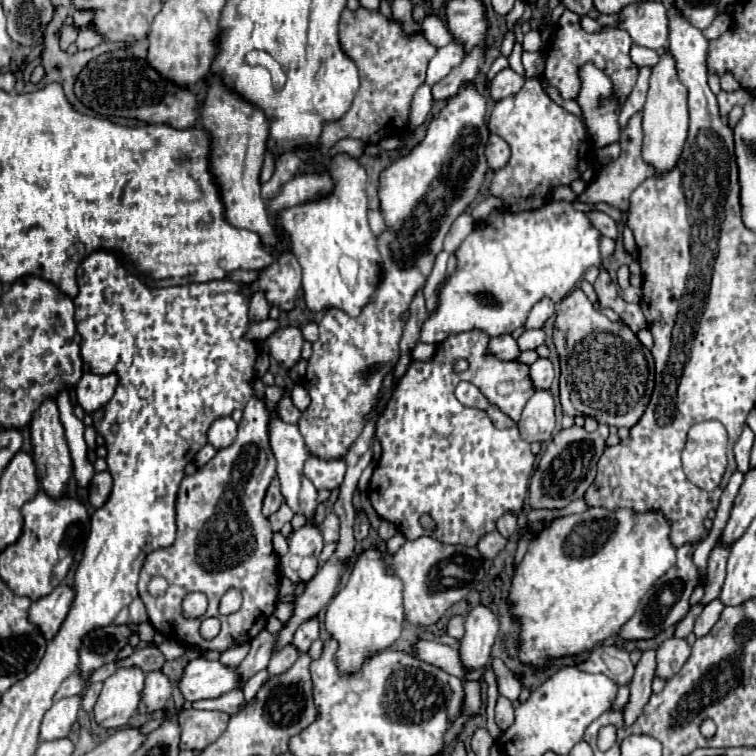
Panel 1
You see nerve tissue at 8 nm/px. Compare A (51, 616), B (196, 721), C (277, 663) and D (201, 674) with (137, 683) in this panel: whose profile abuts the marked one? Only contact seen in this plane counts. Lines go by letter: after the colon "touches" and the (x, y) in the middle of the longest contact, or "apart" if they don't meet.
A: apart
B: apart
C: apart
D: apart

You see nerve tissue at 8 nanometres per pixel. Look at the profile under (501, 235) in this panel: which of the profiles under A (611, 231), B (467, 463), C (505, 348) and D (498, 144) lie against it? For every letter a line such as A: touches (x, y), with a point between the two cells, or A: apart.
A: touches (593, 224)
B: touches (464, 331)
C: touches (501, 334)
D: apart

